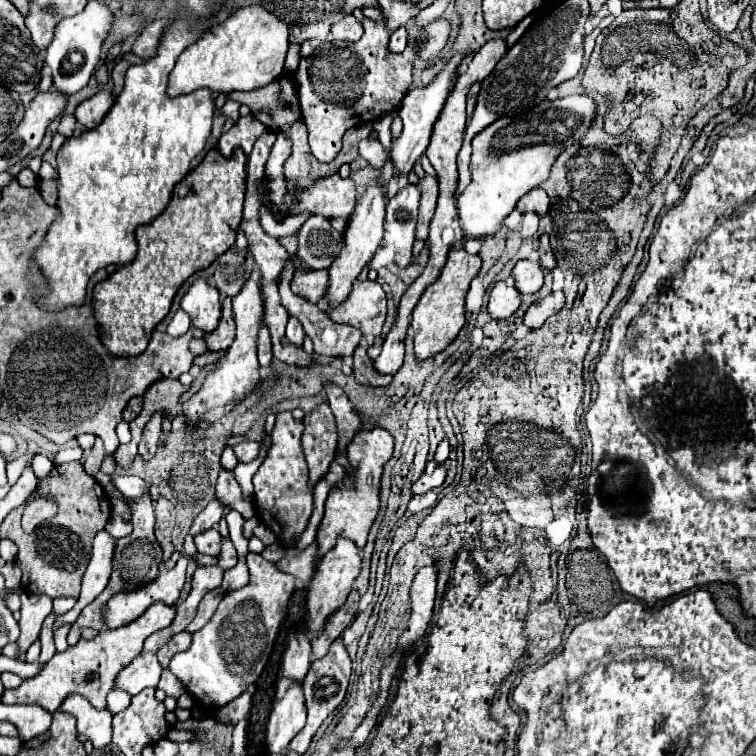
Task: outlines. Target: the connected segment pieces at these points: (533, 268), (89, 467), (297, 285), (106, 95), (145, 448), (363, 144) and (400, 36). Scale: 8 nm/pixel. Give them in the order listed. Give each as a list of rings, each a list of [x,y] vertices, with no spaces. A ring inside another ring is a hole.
[[[518,260],[512,276],[516,280],[516,288],[522,294],[532,294],[538,292],[544,284],[544,274],[542,274],[542,266],[538,262],[530,262],[530,260]]]
[[[96,438],[96,444],[92,446],[90,454],[84,458],[84,470],[86,470],[90,476],[96,476],[98,470],[100,470],[102,458],[104,458],[104,448],[102,448],[100,438]]]
[[[304,270],[294,272],[292,290],[300,298],[308,302],[318,302],[324,298],[324,290],[328,290],[328,270]]]
[[[98,92],[76,108],[76,120],[86,128],[96,128],[106,116],[106,112],[112,108],[112,104],[114,96],[110,92]]]
[[[156,412],[148,420],[148,424],[144,426],[144,434],[142,434],[142,440],[140,440],[140,446],[138,446],[138,454],[144,460],[150,460],[154,456],[154,452],[156,452],[156,444],[158,444],[158,436],[160,436],[160,426],[162,426],[162,414]]]
[[[364,138],[358,142],[358,152],[360,156],[374,168],[382,168],[384,166],[384,160],[386,160],[386,154],[384,154],[384,148],[378,140],[372,140],[372,138]]]
[[[404,26],[394,30],[392,36],[390,36],[390,42],[388,42],[388,50],[392,54],[402,54],[402,50],[406,48],[406,36],[408,36],[408,32],[406,32]]]

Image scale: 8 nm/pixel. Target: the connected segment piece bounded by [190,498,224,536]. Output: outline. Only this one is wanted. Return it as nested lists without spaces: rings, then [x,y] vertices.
[[[212,498],[212,502],[208,502],[204,512],[200,516],[196,516],[196,520],[190,528],[190,534],[196,536],[198,532],[204,532],[204,530],[212,528],[222,518],[222,508],[224,508],[224,504],[218,498]]]

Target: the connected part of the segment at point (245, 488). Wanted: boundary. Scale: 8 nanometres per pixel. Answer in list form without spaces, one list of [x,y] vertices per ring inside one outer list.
[[[262,446],[256,460],[252,460],[252,462],[248,462],[248,464],[238,464],[238,466],[234,468],[234,476],[236,476],[238,484],[242,486],[242,498],[246,498],[246,500],[252,500],[252,476],[256,474],[256,470],[258,470],[258,466],[262,464],[264,458],[266,458],[266,450],[264,450],[264,446]]]

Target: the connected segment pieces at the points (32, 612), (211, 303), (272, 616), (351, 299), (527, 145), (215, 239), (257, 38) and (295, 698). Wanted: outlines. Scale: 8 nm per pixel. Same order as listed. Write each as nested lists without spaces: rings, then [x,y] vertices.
[[[22,594],[22,618],[20,618],[20,638],[16,640],[18,644],[18,660],[26,662],[26,650],[28,646],[38,638],[40,628],[44,618],[52,612],[52,598],[40,596],[40,594]]]
[[[198,278],[182,298],[182,310],[196,328],[212,332],[220,320],[220,292],[204,278]]]
[[[250,552],[246,556],[246,564],[250,570],[250,582],[234,592],[226,592],[226,596],[222,598],[222,602],[218,604],[218,610],[214,612],[212,620],[198,632],[192,634],[192,644],[188,650],[178,652],[172,656],[168,670],[184,684],[186,692],[190,692],[192,696],[196,696],[202,704],[206,704],[208,708],[222,708],[228,702],[232,702],[234,698],[238,698],[244,690],[248,690],[262,674],[268,656],[272,652],[278,628],[286,616],[286,606],[288,606],[288,598],[296,588],[296,578],[292,574],[282,572],[274,562],[264,560],[260,554]]]
[[[355,280],[352,294],[340,306],[328,306],[326,314],[334,322],[362,330],[366,342],[372,344],[386,318],[386,294],[376,280]]]
[[[566,96],[554,102],[542,102],[536,116],[504,116],[476,134],[472,140],[472,160],[469,165],[472,180],[457,204],[462,232],[470,238],[494,236],[500,228],[500,222],[516,208],[518,200],[548,178],[556,156],[566,146],[582,138],[592,116],[594,102],[590,96]]]
[[[236,148],[230,158],[224,158],[218,150],[210,150],[206,158],[174,188],[172,200],[166,210],[150,224],[136,228],[138,254],[132,264],[120,266],[106,280],[98,282],[92,292],[92,312],[98,322],[100,338],[104,348],[112,356],[140,356],[154,332],[154,328],[168,314],[178,288],[194,272],[208,268],[220,254],[224,254],[236,240],[236,230],[242,220],[244,204],[244,182],[246,182],[246,154]]]
[[[246,6],[236,10],[224,22],[212,26],[202,38],[188,46],[174,70],[170,72],[168,94],[188,94],[198,88],[210,88],[212,92],[234,92],[234,90],[256,90],[268,86],[284,72],[284,58],[288,52],[288,24],[264,6]]]
[[[278,678],[272,710],[266,726],[266,744],[270,752],[284,752],[306,722],[306,704],[302,684]]]

